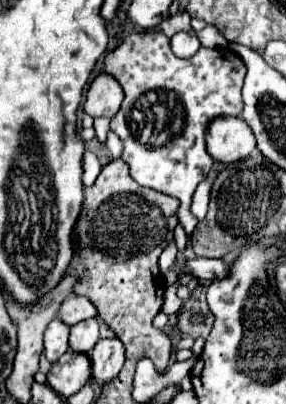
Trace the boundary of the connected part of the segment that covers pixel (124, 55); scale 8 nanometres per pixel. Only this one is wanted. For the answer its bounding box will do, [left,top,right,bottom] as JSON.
[105,32,245,236]

